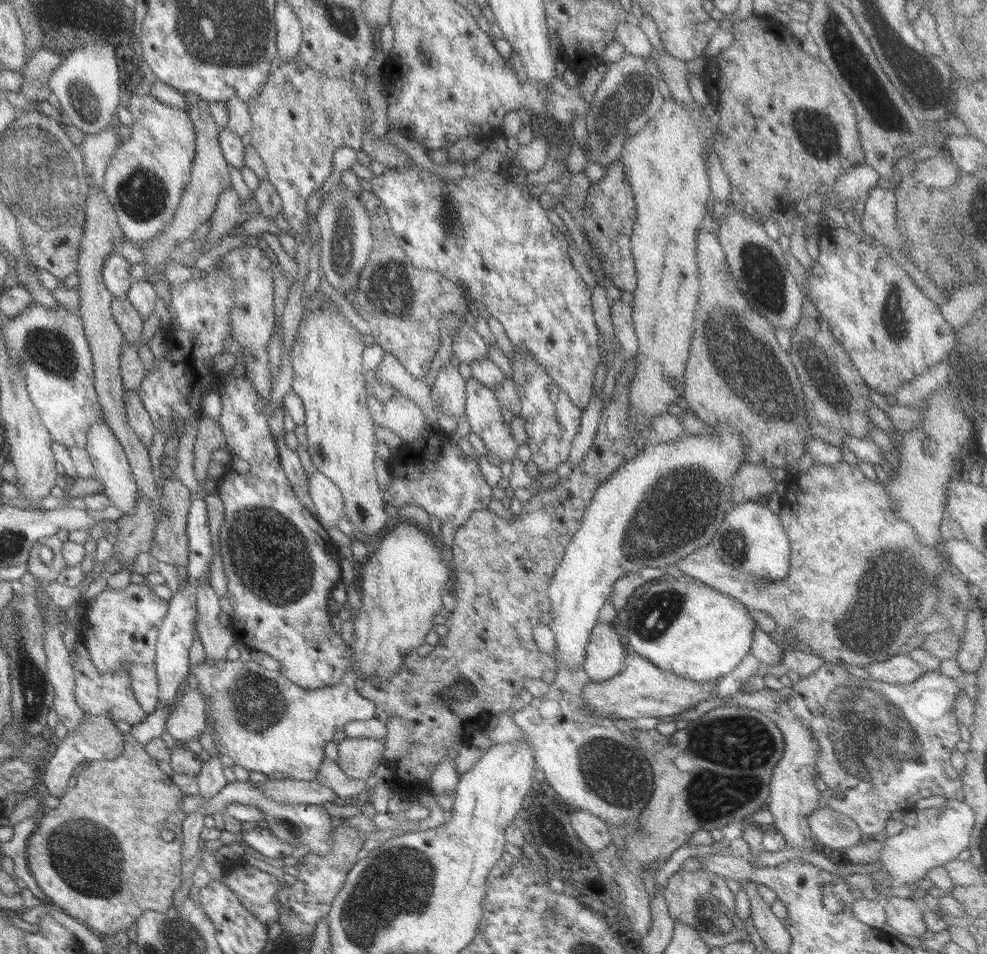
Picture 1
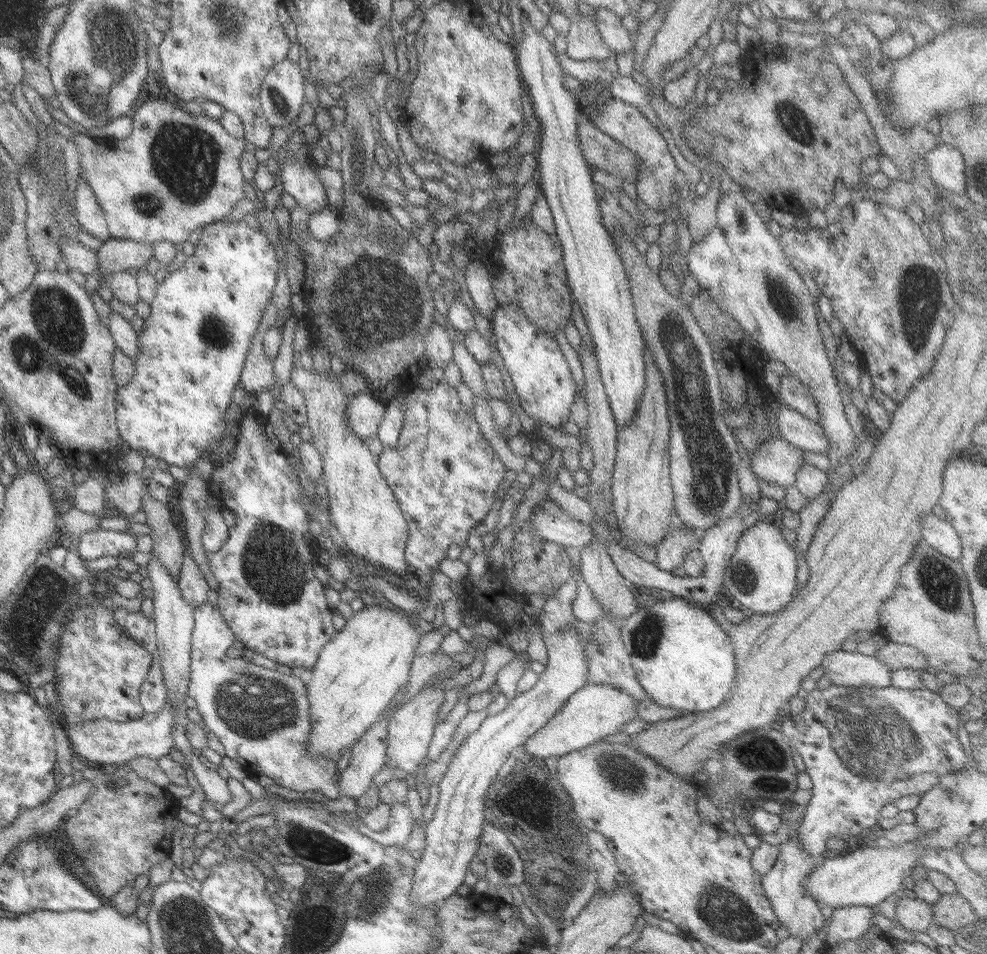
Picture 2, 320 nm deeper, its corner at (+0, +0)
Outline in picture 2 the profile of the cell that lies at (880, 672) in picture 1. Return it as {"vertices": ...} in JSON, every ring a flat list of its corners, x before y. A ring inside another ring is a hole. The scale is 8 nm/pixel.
{"vertices":[[841,649,827,653,820,662,822,675,833,686,884,688,890,686,890,672,874,656]]}

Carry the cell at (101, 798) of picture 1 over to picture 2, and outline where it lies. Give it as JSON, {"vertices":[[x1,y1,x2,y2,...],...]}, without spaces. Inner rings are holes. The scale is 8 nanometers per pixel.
{"vertices":[[126,764,116,766,112,769,104,769,89,765,81,768,82,780,94,784,94,790,73,812,70,817,65,817,61,823,63,830,62,843,68,851,79,852,81,860,85,862,85,870,91,875,93,881,93,894,107,904,108,900,123,889,123,886,132,884,138,875,149,876,149,868,160,860,168,860,171,846,171,833,178,806,175,799,166,788,159,788,142,778,139,778],[123,780,123,786,109,787,110,784]]}

